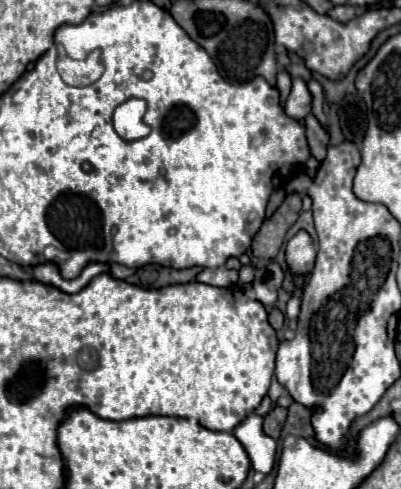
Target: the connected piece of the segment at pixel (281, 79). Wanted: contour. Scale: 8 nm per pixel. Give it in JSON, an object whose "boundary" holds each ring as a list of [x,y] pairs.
{"boundary":[[[280,69],[278,75],[276,75],[276,87],[278,87],[278,91],[280,91],[282,101],[284,101],[286,95],[290,93],[290,85],[292,85],[292,77],[290,77],[290,73],[286,73],[284,69]]]}

